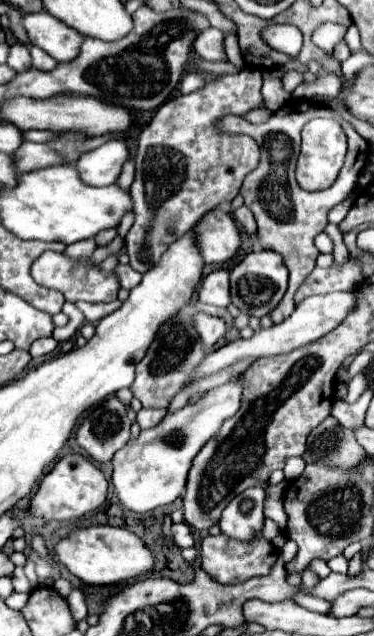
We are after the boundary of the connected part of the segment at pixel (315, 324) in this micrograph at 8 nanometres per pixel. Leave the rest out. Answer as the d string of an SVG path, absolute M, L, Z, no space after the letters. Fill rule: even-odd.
M333 292L333 294L323 294L323 296L309 296L281 324L273 324L267 330L259 330L249 340L237 338L237 340L233 340L233 342L229 342L229 344L225 344L221 348L209 352L205 356L203 364L197 366L197 372L193 374L193 380L201 378L201 376L207 376L207 374L213 374L217 370L223 370L223 368L231 366L233 362L237 362L241 358L247 358L247 356L263 358L263 356L285 354L285 352L291 352L291 350L295 350L299 346L315 342L321 336L325 336L327 332L331 332L333 328L337 328L337 324L341 324L345 320L345 316L355 308L355 304L357 304L357 294L355 292Z

